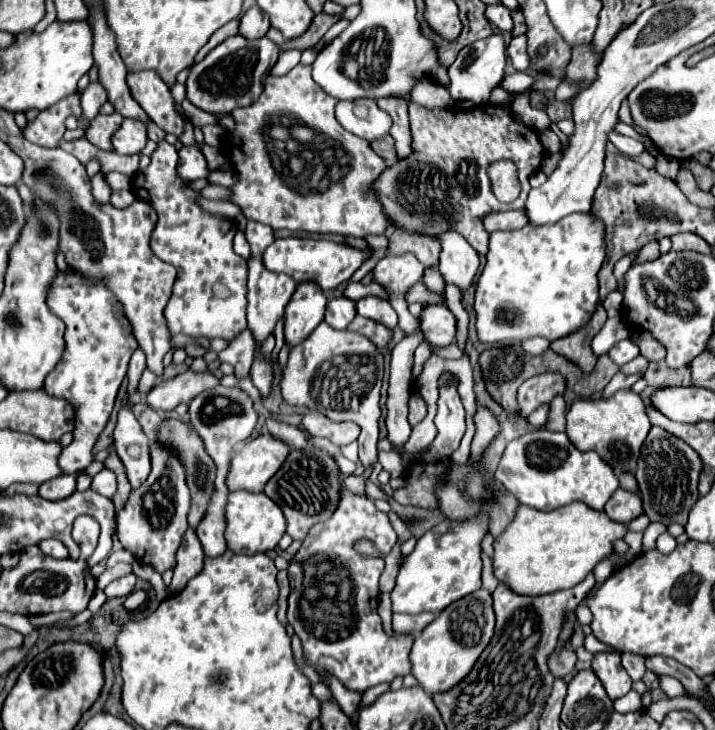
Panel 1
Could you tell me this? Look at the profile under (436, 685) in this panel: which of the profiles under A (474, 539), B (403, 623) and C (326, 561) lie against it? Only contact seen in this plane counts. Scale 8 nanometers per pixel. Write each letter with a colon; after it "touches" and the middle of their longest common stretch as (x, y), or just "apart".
A: touches (458, 600)
B: touches (426, 625)
C: touches (409, 654)

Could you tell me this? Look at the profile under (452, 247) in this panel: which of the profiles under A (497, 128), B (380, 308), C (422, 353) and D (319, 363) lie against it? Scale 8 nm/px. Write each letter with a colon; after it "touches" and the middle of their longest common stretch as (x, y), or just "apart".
A: touches (463, 237)
B: apart
C: apart
D: apart

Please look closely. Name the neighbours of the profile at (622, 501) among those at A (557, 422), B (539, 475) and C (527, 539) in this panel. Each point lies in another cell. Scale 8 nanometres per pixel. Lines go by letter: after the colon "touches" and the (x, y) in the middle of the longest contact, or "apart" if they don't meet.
A: apart
B: touches (609, 498)
C: touches (613, 519)

